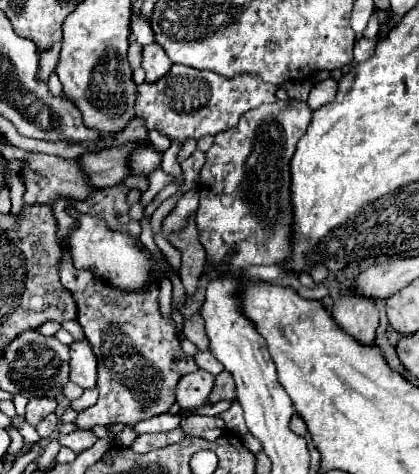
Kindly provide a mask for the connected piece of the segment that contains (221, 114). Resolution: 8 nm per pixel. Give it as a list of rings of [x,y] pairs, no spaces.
[[[172,65],[168,75],[156,83],[142,83],[136,97],[136,115],[142,117],[148,129],[166,133],[170,139],[184,143],[194,137],[216,135],[220,131],[236,127],[236,121],[250,109],[264,103],[276,103],[278,87],[264,83],[258,75],[236,75],[236,79],[224,79],[212,71],[200,71],[186,65]]]

